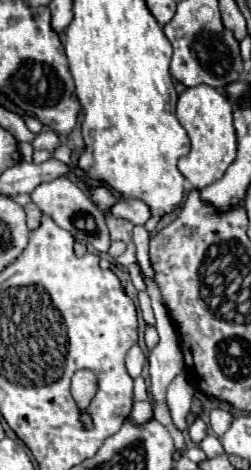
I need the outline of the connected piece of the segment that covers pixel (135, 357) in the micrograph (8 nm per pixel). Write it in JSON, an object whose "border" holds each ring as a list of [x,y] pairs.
{"border":[[[134,345],[134,347],[128,351],[128,355],[126,355],[126,369],[128,369],[130,377],[136,379],[136,377],[142,373],[144,365],[146,365],[146,355],[144,355],[144,351],[142,351],[140,345]]]}

